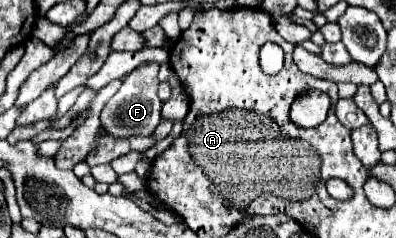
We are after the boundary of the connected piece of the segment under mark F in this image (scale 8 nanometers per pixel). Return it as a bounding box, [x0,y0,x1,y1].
[100,62,162,138]

